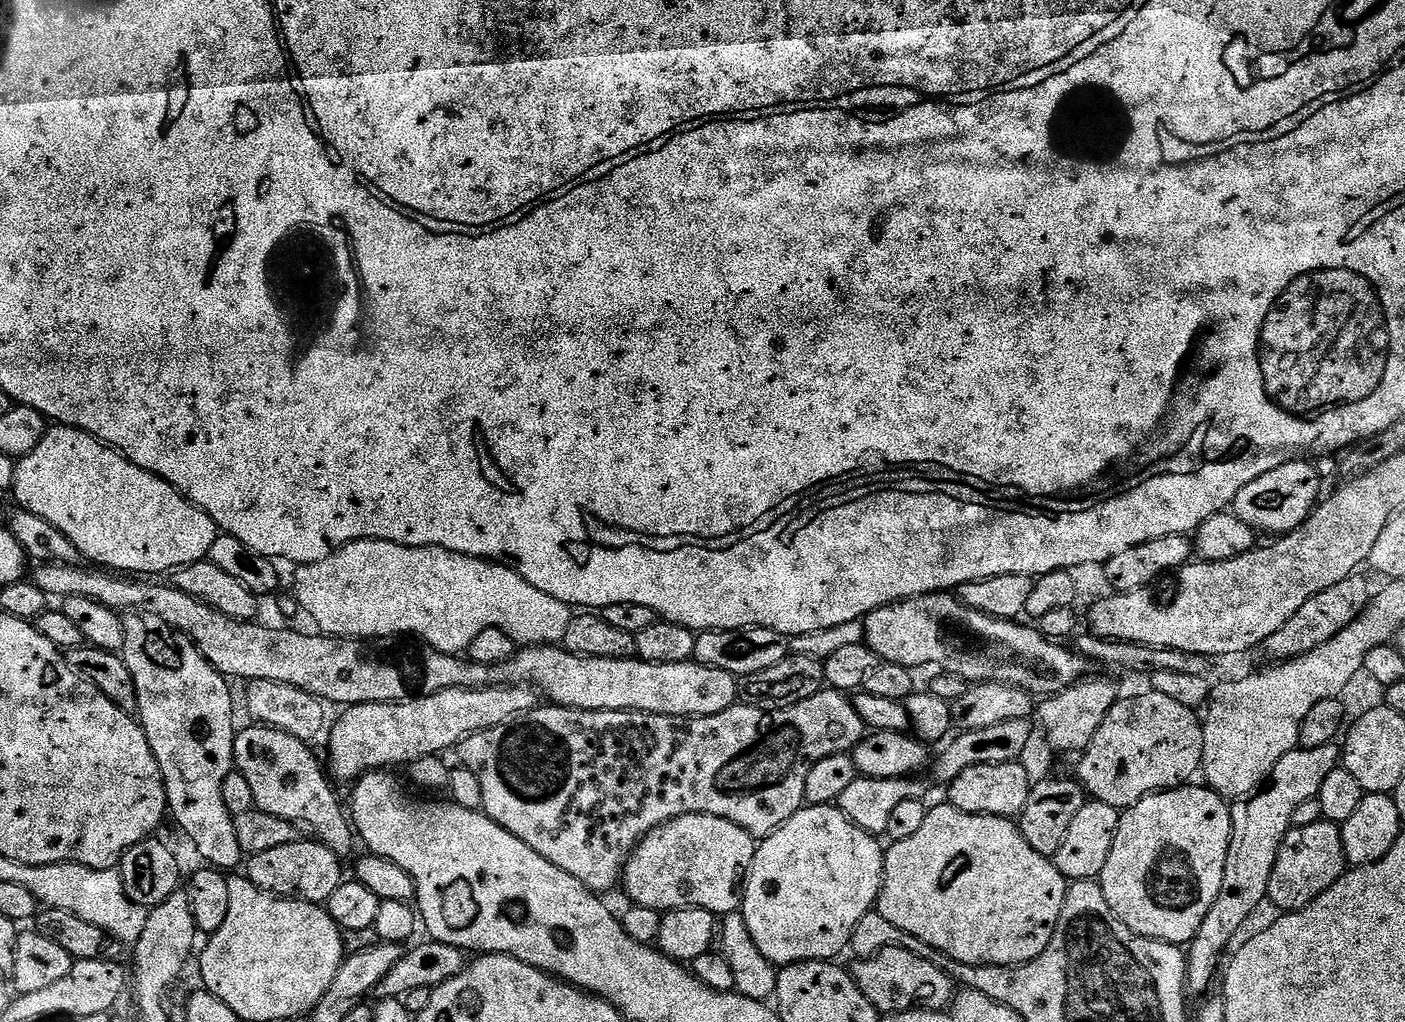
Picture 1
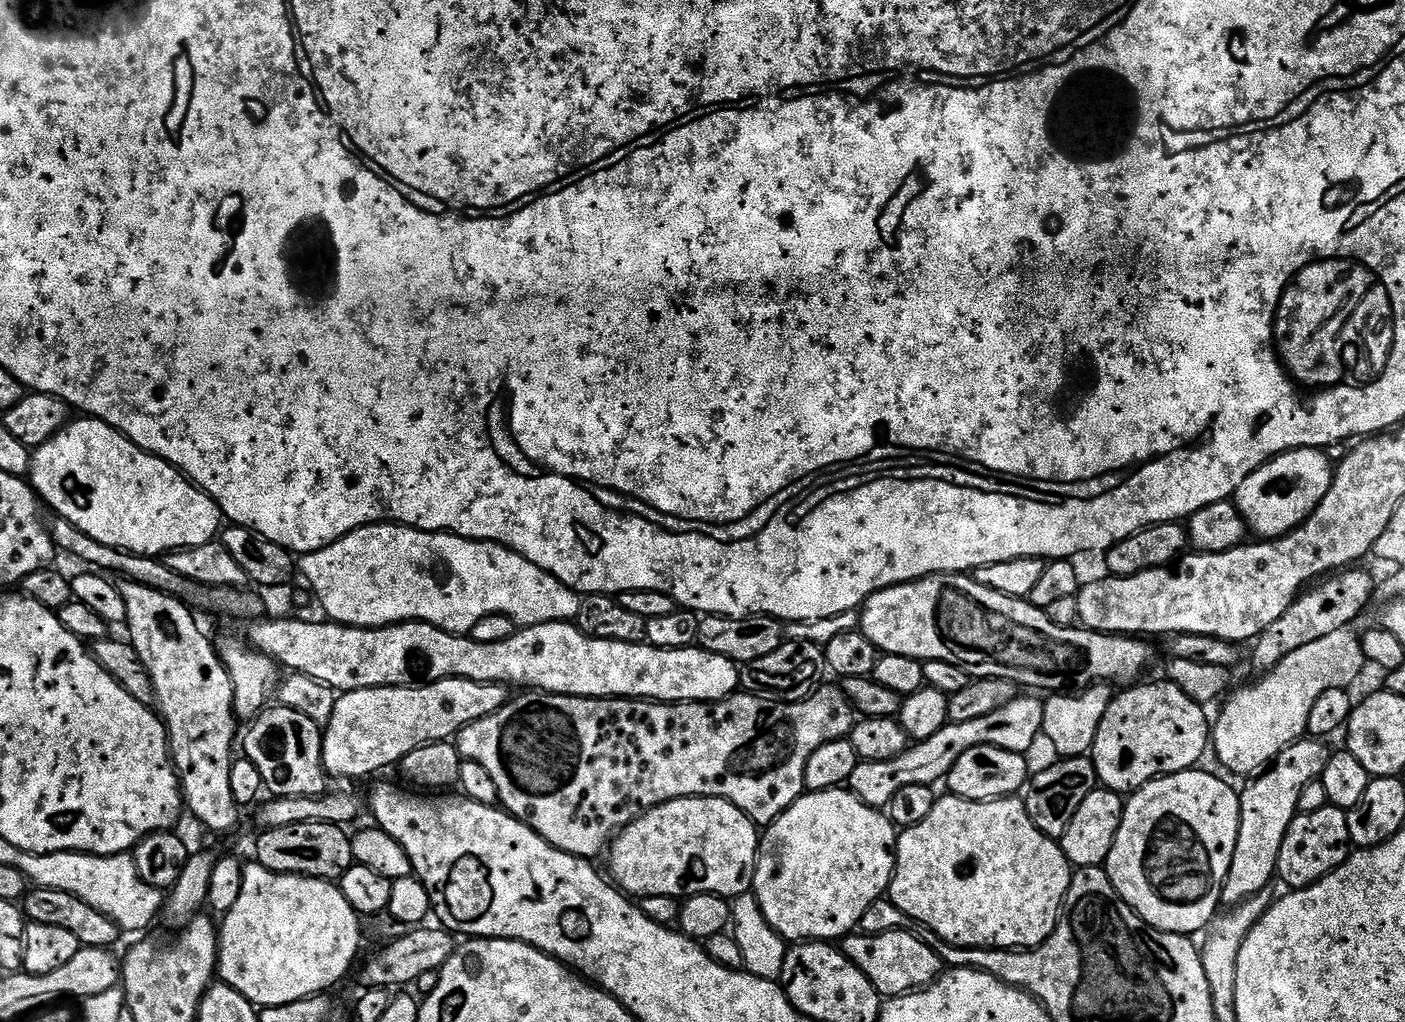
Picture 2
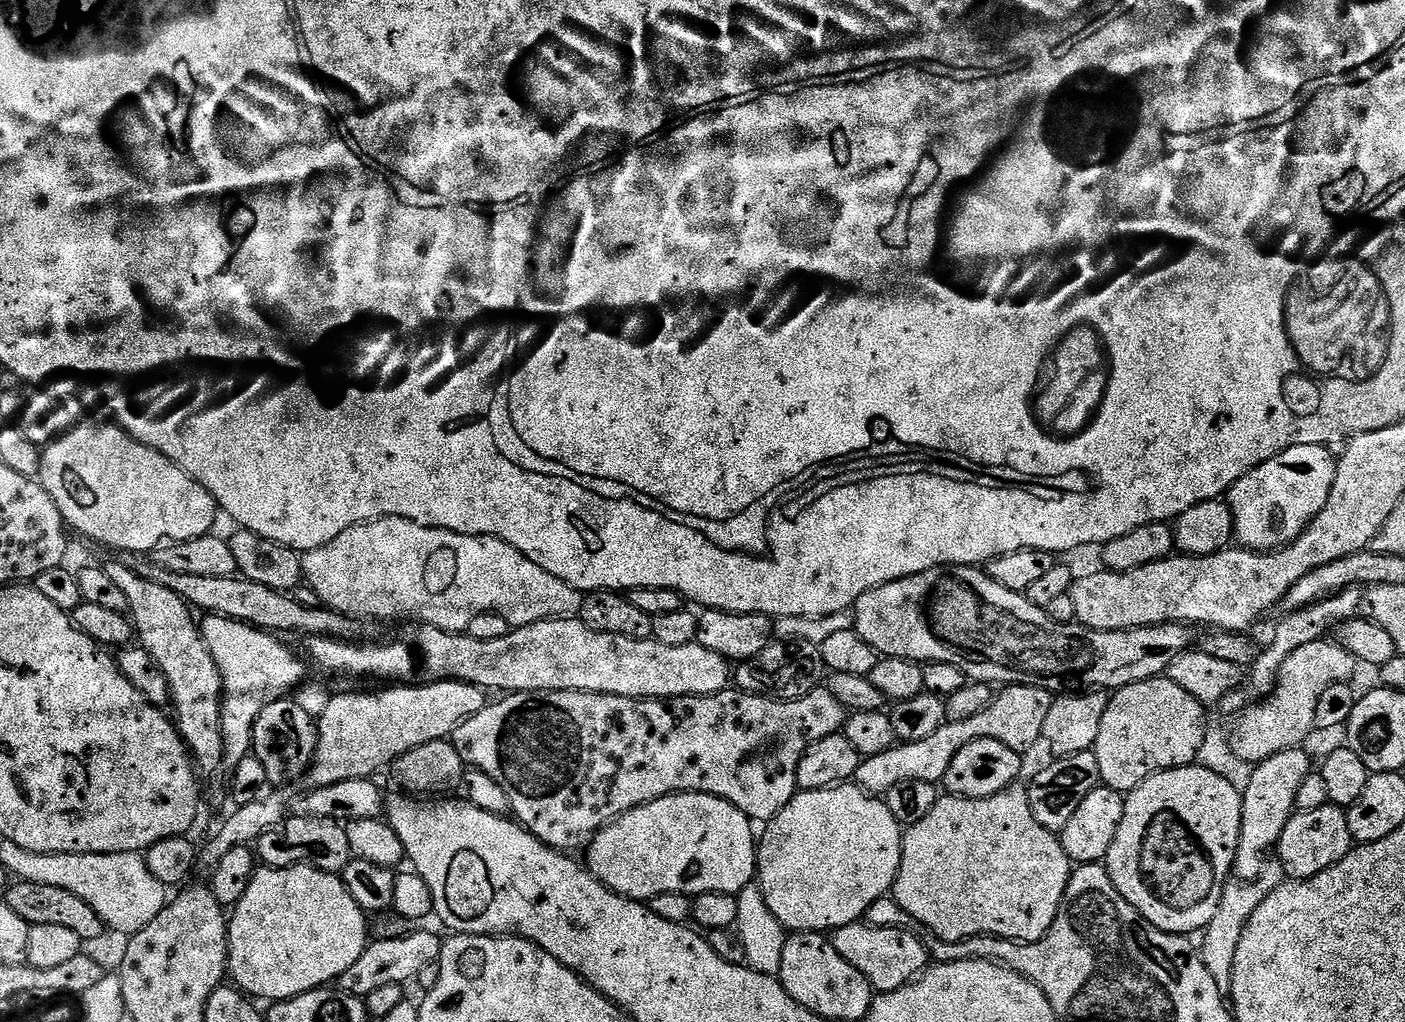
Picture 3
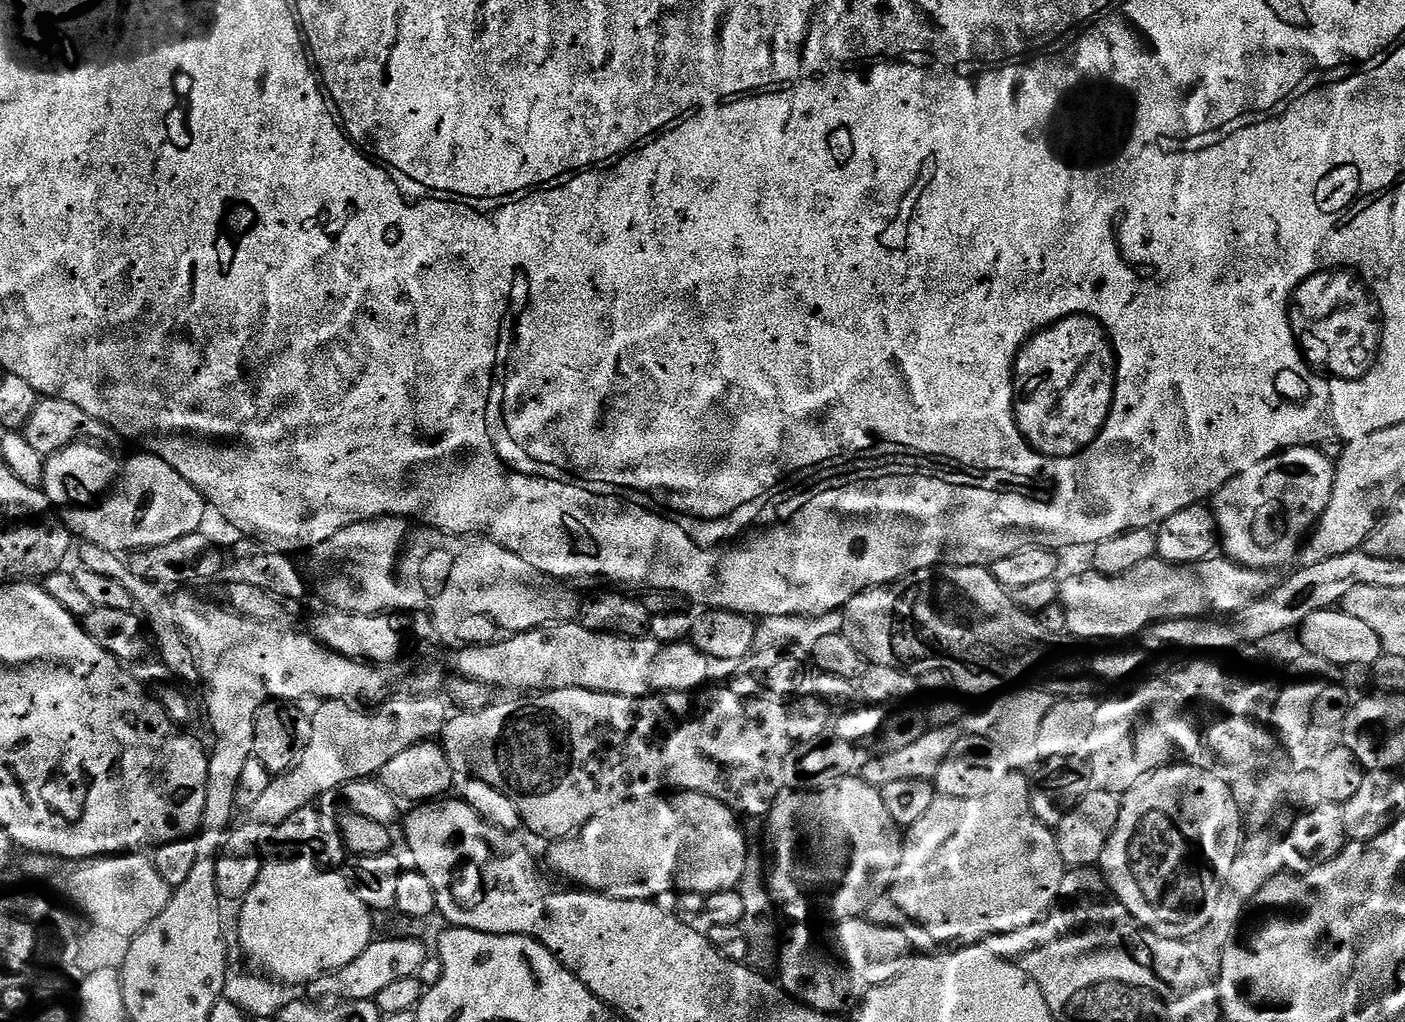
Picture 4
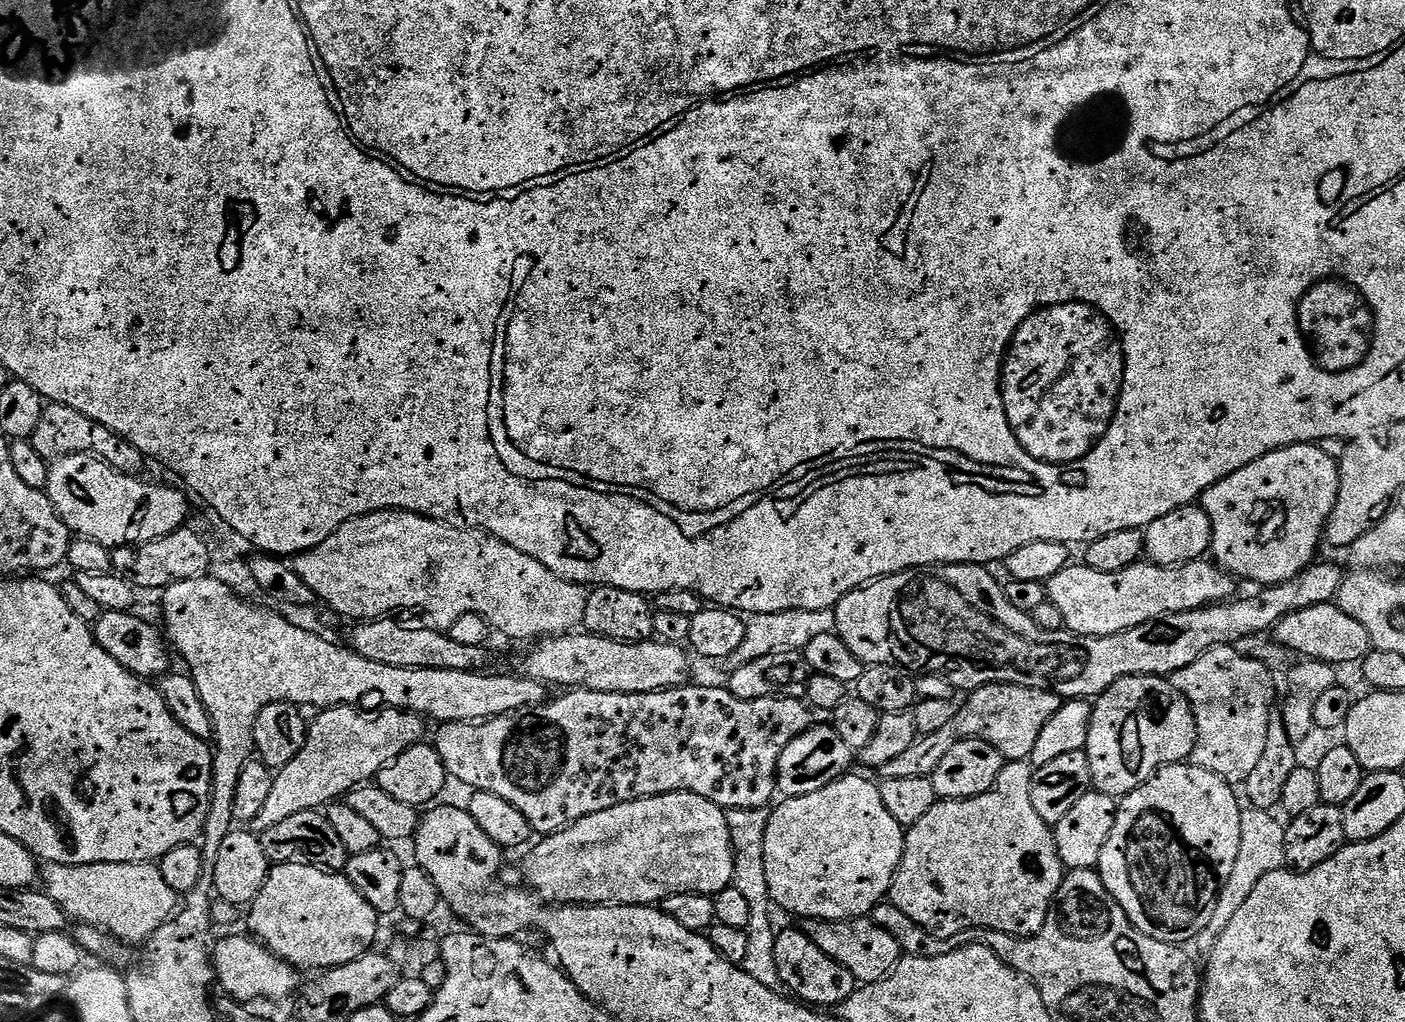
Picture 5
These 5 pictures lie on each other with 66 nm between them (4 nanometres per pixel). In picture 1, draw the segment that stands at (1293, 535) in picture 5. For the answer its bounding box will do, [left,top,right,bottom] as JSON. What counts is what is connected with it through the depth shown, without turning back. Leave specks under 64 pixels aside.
[1234,458,1321,534]

